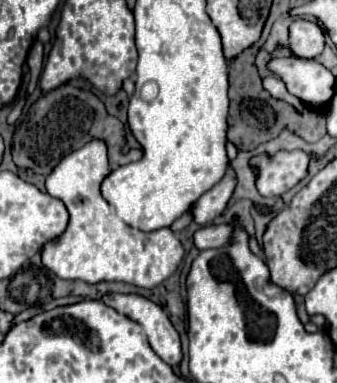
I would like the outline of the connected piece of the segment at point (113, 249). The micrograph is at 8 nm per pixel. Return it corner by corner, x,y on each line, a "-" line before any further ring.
89,142
81,150
65,156
47,176
45,190
61,200
69,210
67,230
43,246
43,264
63,280
121,280
139,288
153,288
167,280
183,258
183,246
169,228
141,232
125,226
113,206
101,194
101,182
109,176
107,144

